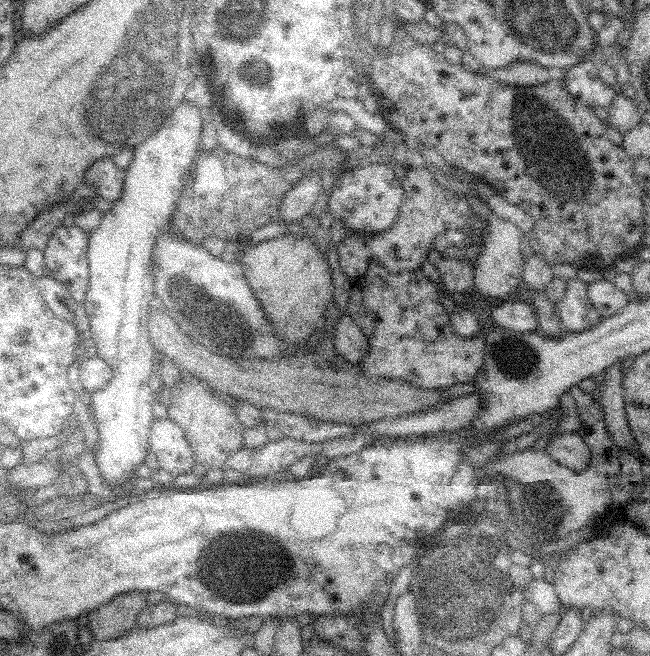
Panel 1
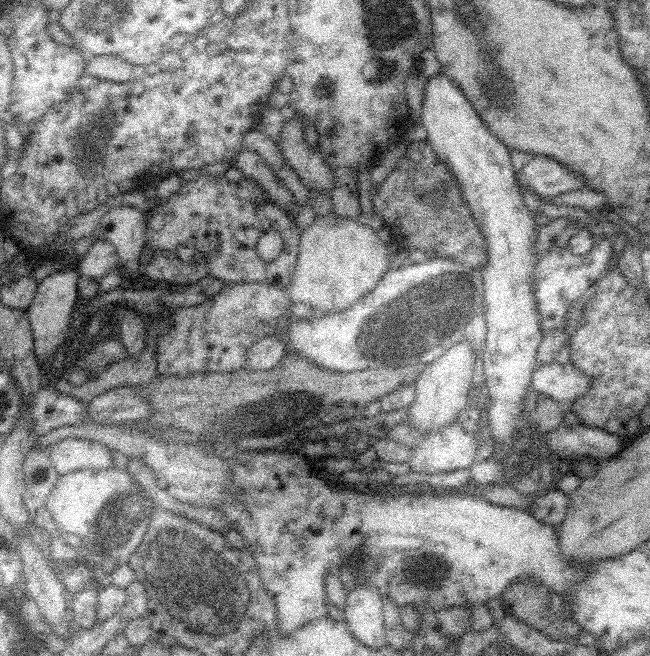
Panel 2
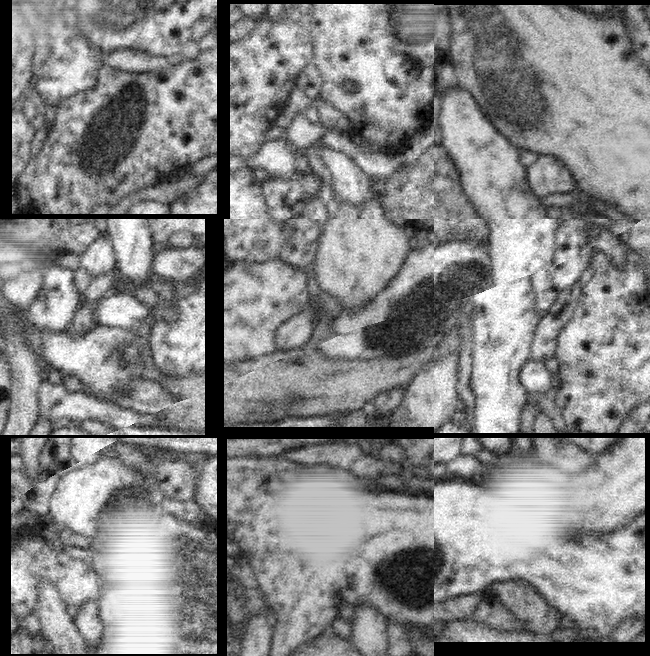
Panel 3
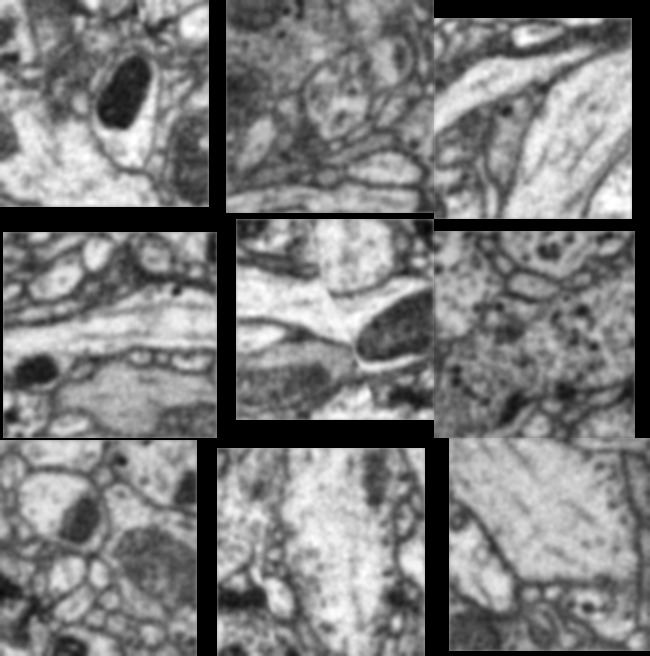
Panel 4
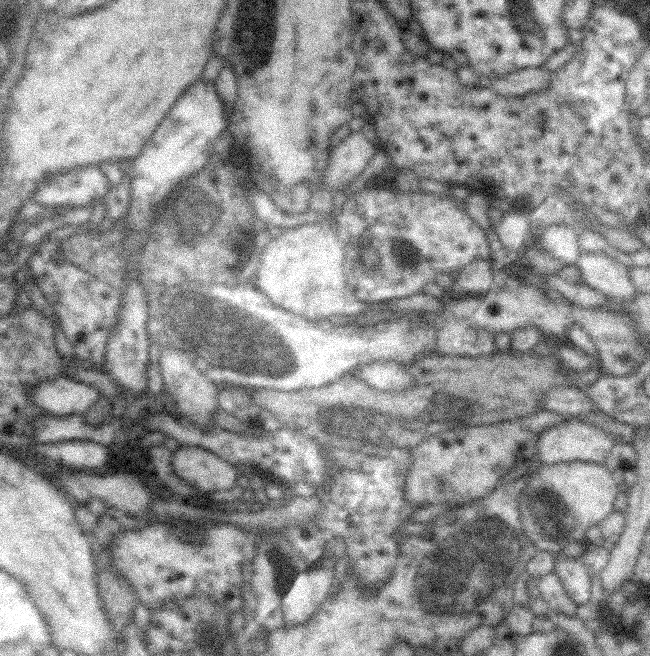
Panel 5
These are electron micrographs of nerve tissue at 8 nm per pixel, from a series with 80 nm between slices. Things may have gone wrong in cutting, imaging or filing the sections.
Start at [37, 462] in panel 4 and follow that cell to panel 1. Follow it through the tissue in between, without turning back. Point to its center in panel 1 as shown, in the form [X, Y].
[569, 450]

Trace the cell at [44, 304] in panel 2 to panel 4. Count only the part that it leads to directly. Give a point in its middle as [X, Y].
[61, 280]

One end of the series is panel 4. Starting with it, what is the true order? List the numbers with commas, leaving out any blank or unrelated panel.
4, 5, 2, 3, 1

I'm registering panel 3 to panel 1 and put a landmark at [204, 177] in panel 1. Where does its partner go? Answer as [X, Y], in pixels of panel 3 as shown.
[442, 176]

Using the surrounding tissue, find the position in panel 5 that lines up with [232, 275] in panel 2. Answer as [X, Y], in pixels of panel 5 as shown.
[406, 289]

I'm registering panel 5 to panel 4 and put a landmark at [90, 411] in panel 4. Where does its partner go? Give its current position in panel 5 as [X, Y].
[569, 397]

